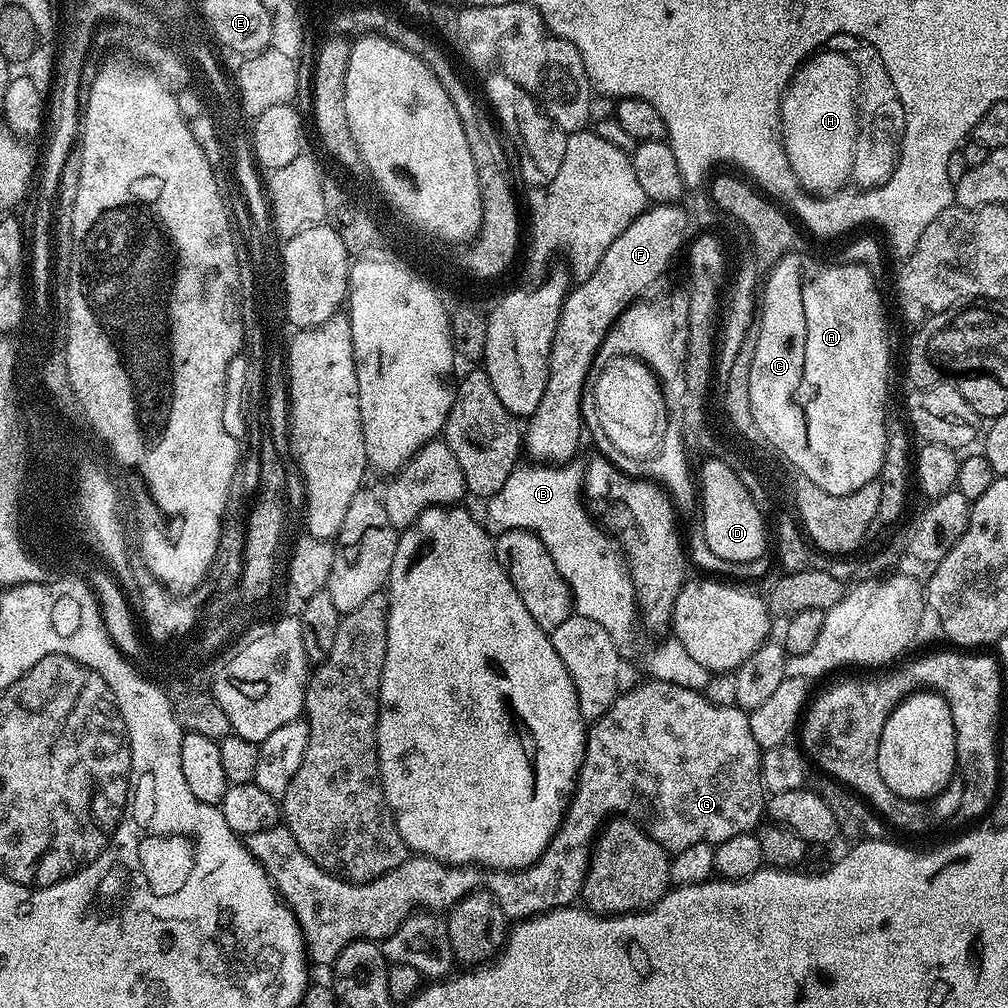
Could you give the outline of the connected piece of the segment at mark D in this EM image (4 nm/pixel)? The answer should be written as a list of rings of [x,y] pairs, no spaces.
[[[709,462],[706,466],[702,466],[698,469],[698,516],[699,519],[704,519],[702,521],[702,527],[704,530],[704,536],[706,540],[706,546],[710,548],[710,550],[718,556],[718,558],[726,559],[727,557],[732,557],[733,560],[742,560],[743,562],[750,562],[751,559],[756,559],[759,556],[765,555],[766,547],[768,544],[768,534],[770,538],[770,532],[767,527],[763,527],[760,524],[760,519],[758,515],[756,515],[756,509],[752,507],[751,500],[748,500],[749,495],[747,494],[747,488],[742,482],[739,481],[739,474],[735,471],[734,468],[731,468],[727,465],[726,462]]]

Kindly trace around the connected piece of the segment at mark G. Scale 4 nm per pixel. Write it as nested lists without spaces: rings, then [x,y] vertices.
[[[651,678],[645,679],[645,681],[645,684],[640,684],[637,688],[630,689],[629,692],[628,689],[621,691],[614,702],[614,706],[610,710],[606,710],[606,714],[602,714],[602,718],[591,721],[590,727],[588,728],[588,741],[584,747],[584,761],[580,767],[579,774],[576,775],[576,790],[572,794],[572,799],[568,802],[568,808],[564,811],[564,821],[560,823],[560,828],[554,834],[554,838],[550,838],[550,842],[546,846],[544,853],[529,868],[518,868],[514,872],[498,872],[495,870],[487,872],[479,866],[444,864],[442,861],[435,860],[429,856],[412,854],[402,862],[402,866],[390,870],[386,875],[378,877],[377,880],[371,880],[365,884],[351,884],[349,880],[343,880],[342,877],[330,874],[325,868],[317,866],[304,853],[302,846],[298,846],[298,842],[294,842],[294,834],[290,834],[290,830],[284,827],[283,823],[276,824],[272,828],[267,828],[261,832],[256,832],[253,836],[247,837],[246,843],[250,854],[264,867],[266,874],[272,879],[272,885],[279,892],[281,900],[296,913],[296,918],[300,921],[300,926],[304,930],[304,939],[311,963],[313,965],[335,965],[338,954],[342,954],[342,950],[346,946],[350,946],[350,942],[354,942],[355,940],[383,942],[390,934],[394,934],[394,930],[398,930],[398,926],[402,926],[402,922],[407,916],[411,916],[413,912],[417,910],[450,910],[458,902],[462,902],[462,898],[466,898],[472,892],[479,892],[481,890],[490,893],[495,898],[498,906],[504,909],[505,917],[512,922],[531,920],[534,916],[543,916],[544,913],[552,912],[556,908],[566,908],[575,905],[578,897],[584,890],[584,879],[588,873],[588,861],[592,859],[593,843],[606,821],[609,818],[615,817],[617,814],[626,814],[627,819],[635,820],[644,829],[645,834],[650,838],[654,838],[654,842],[658,842],[672,854],[686,850],[686,846],[694,846],[695,844],[710,844],[715,846],[743,832],[752,832],[761,823],[762,817],[765,815],[766,793],[764,791],[764,783],[760,777],[762,750],[758,746],[758,742],[754,742],[754,734],[750,734],[748,712],[737,706],[714,705],[707,700],[703,691],[695,692],[686,686],[674,686],[670,682],[662,682],[661,680],[653,680]]]

